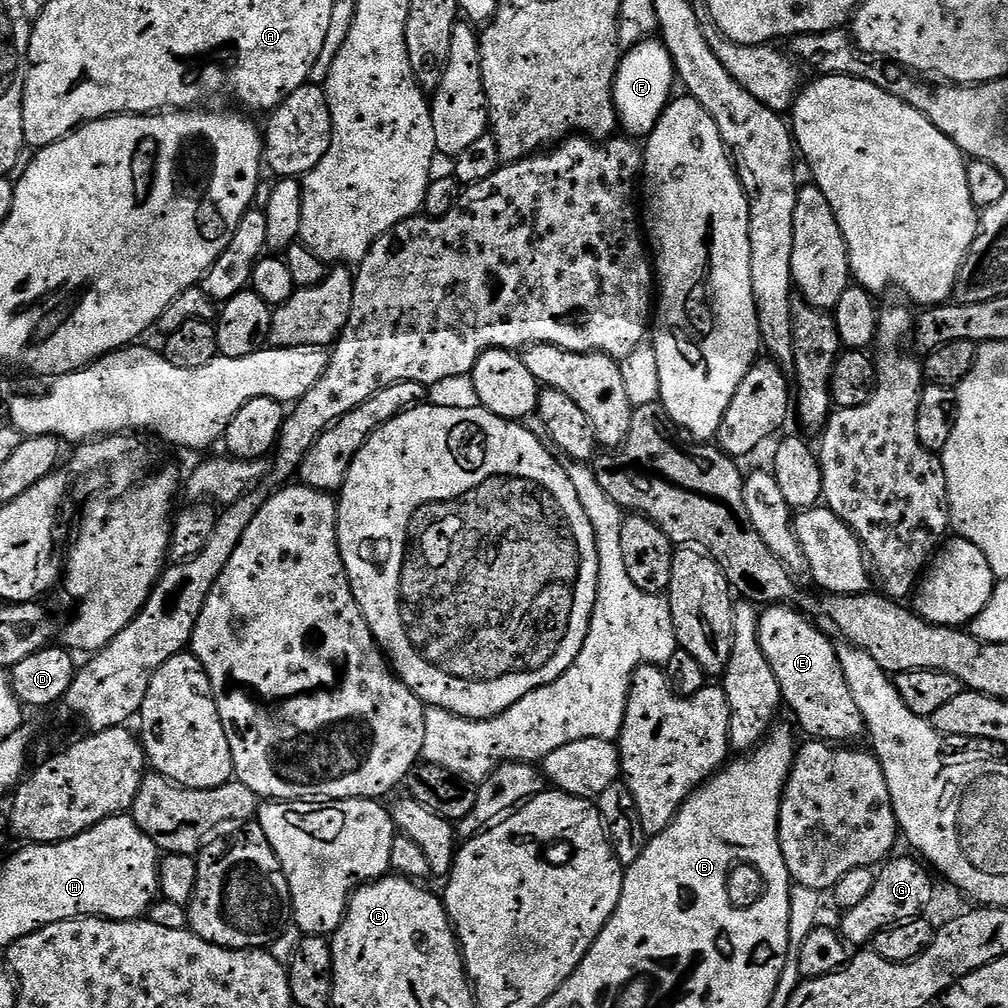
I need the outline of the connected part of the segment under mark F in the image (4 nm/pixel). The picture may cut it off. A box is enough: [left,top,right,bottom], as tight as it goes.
[614,38,677,138]

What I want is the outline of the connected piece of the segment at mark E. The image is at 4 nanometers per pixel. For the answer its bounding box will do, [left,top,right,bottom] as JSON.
[760,606,865,746]

